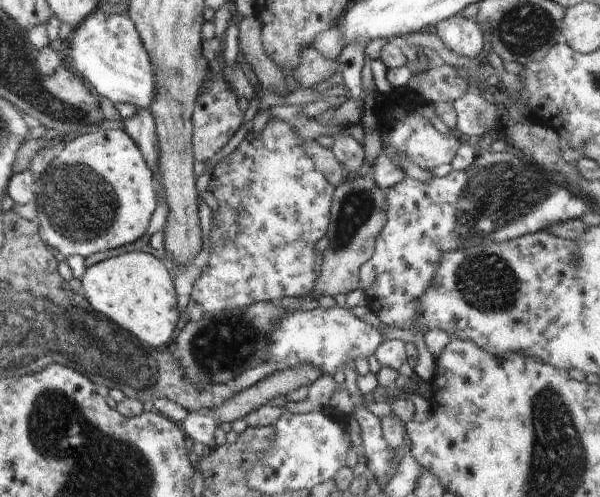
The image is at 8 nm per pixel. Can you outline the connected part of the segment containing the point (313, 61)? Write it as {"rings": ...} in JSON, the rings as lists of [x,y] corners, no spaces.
{"rings":[[[318,47],[303,48],[300,66],[295,69],[295,78],[302,87],[315,87],[322,81],[340,73],[341,67],[338,60],[325,57]]]}

